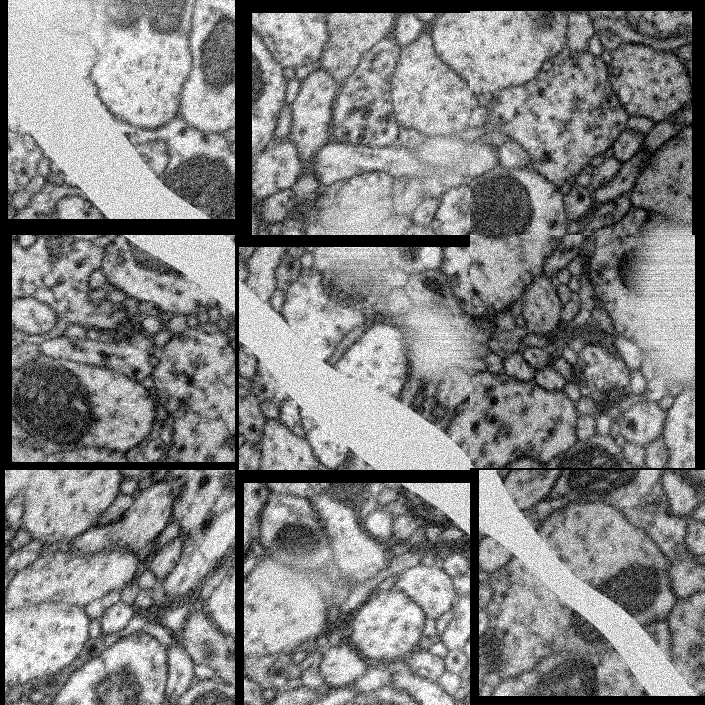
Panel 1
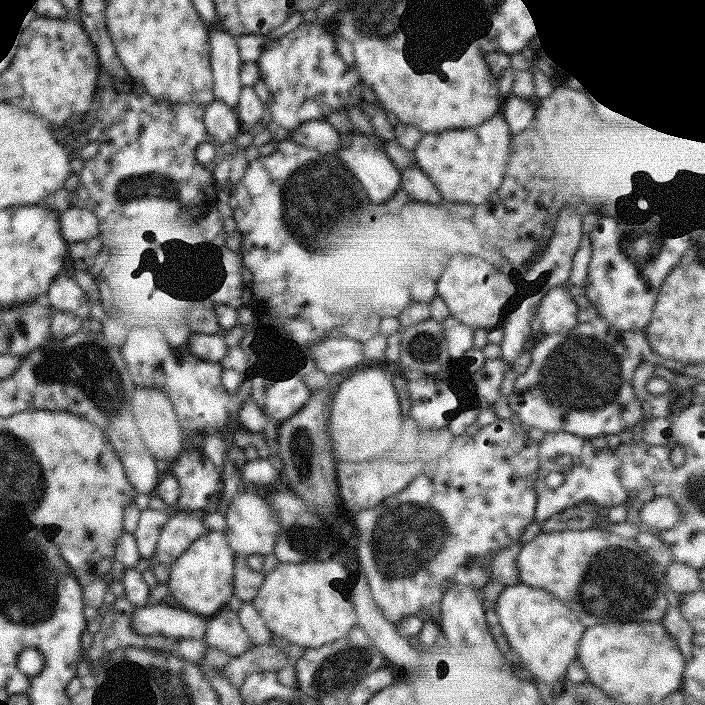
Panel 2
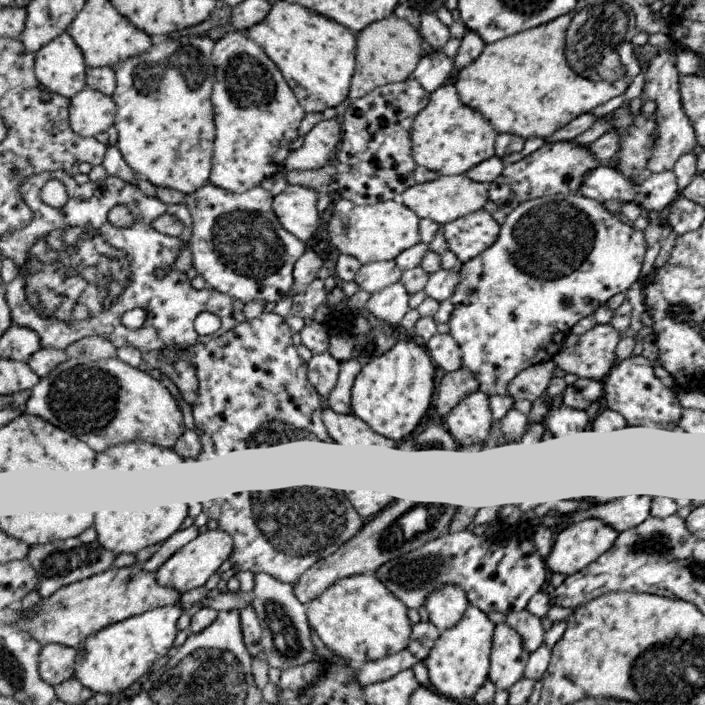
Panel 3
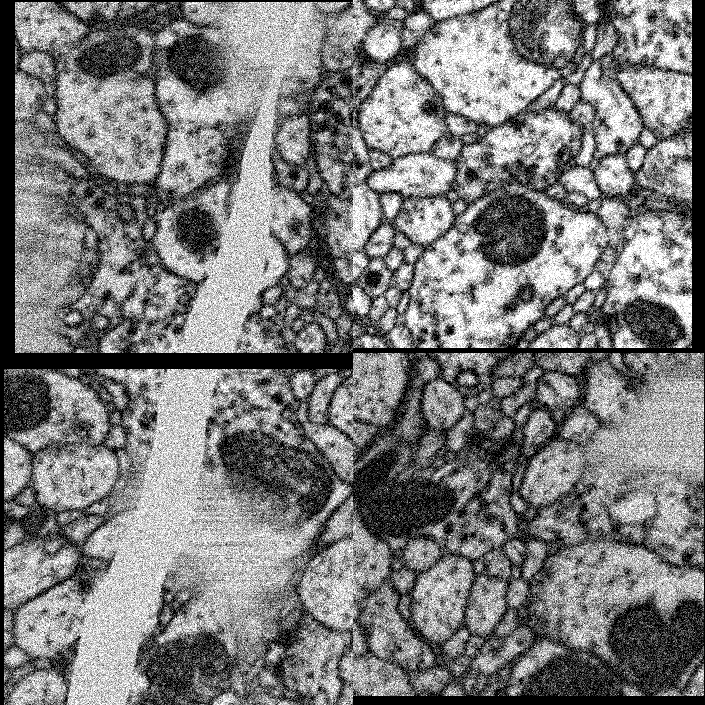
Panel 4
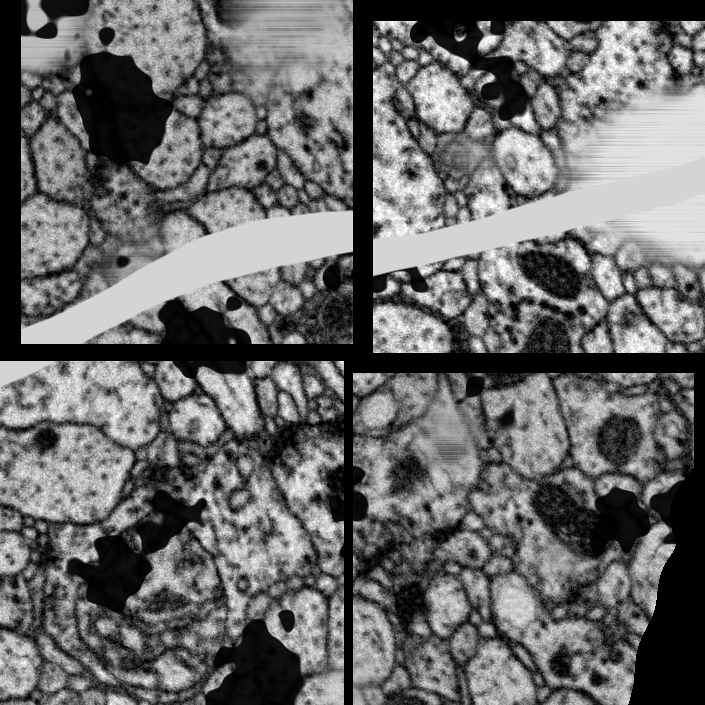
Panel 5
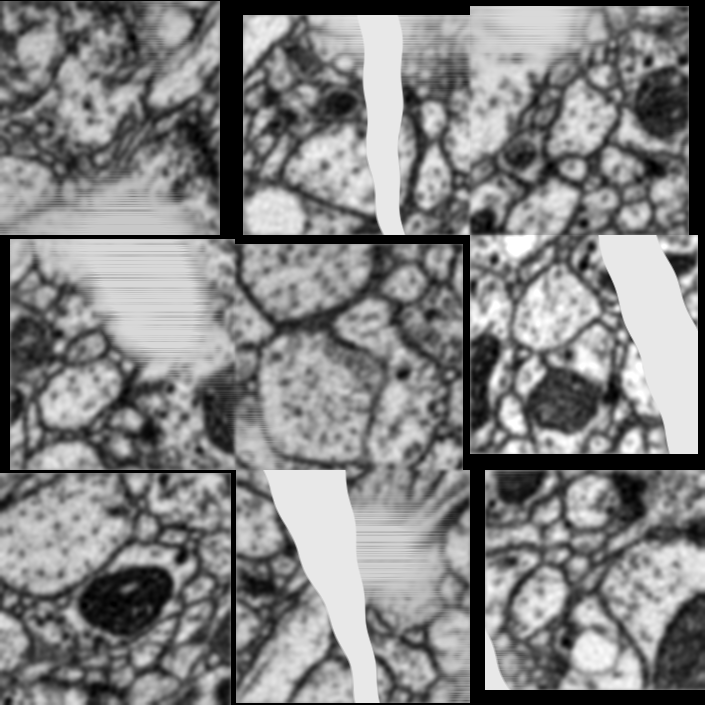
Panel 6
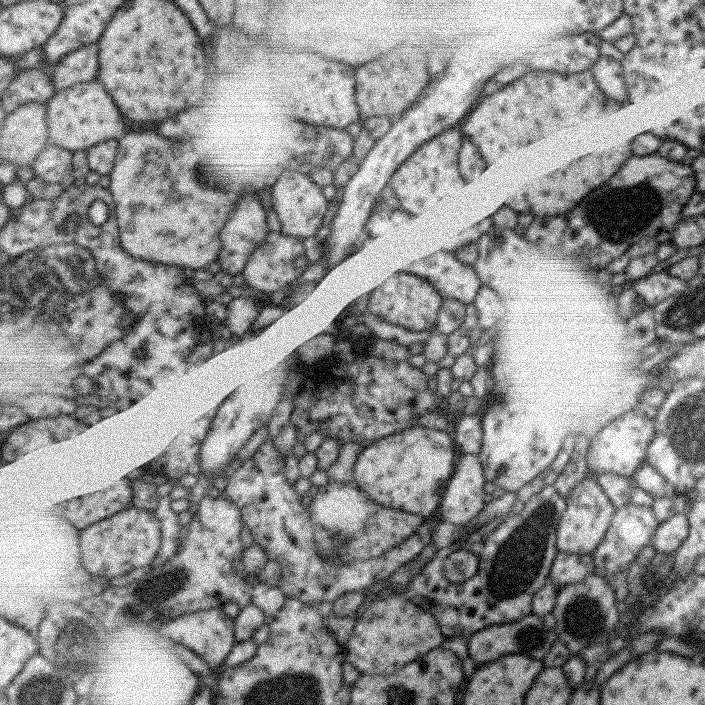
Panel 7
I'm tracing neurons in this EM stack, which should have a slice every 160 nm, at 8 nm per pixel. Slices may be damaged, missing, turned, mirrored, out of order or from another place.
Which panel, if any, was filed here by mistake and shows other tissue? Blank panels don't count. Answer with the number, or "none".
none

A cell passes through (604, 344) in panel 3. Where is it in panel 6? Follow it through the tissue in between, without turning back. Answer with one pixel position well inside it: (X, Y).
(587, 116)

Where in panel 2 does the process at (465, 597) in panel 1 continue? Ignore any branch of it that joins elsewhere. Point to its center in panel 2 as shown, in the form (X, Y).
(148, 525)

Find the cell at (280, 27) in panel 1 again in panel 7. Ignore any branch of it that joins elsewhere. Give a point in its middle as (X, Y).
(323, 92)

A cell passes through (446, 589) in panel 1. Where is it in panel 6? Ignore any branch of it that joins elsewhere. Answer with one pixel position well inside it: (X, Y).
(542, 599)

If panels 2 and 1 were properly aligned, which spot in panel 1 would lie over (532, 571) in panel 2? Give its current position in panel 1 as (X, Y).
(118, 434)

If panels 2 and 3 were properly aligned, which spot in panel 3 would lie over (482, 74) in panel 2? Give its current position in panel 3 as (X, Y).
(480, 56)

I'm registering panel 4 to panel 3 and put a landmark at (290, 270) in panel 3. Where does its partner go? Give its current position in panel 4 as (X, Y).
(277, 270)

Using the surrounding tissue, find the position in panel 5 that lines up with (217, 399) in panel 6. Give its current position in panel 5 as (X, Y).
(554, 542)

